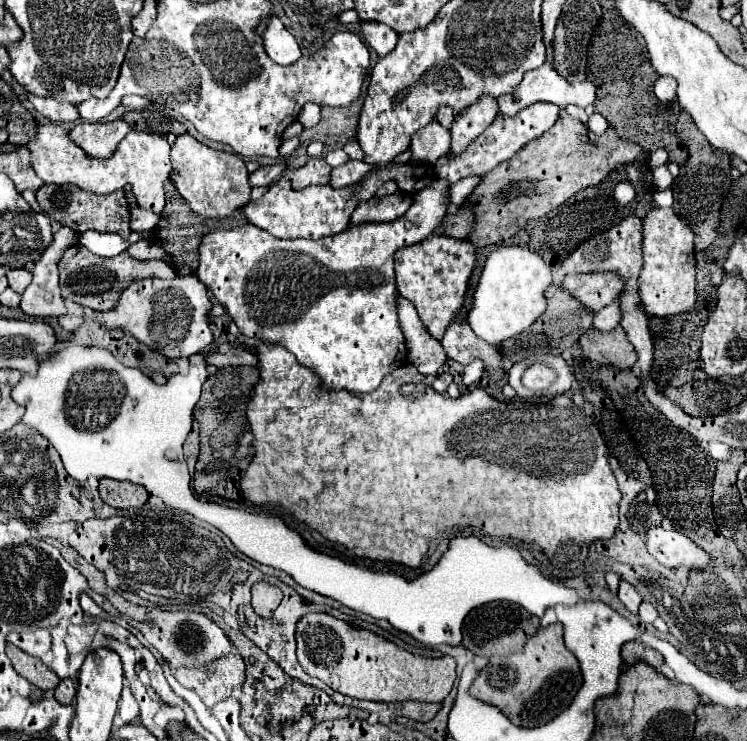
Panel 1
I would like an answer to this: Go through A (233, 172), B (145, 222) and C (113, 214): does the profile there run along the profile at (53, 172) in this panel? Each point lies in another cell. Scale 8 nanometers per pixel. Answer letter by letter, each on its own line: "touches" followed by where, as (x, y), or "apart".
A: touches (170, 162)
B: touches (148, 209)
C: touches (83, 188)

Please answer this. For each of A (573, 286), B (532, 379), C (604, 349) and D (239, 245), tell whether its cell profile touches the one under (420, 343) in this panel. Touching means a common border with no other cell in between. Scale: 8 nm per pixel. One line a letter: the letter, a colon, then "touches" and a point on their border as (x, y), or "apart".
A: apart
B: apart
C: apart
D: touches (400, 327)

